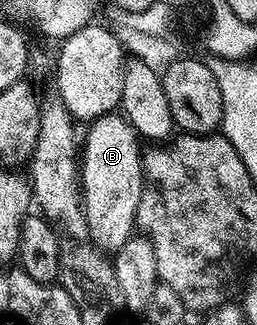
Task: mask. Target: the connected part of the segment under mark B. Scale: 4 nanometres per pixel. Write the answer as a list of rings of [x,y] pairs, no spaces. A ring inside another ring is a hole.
[[[120,113],[99,115],[87,124],[88,136],[82,139],[82,198],[92,240],[105,253],[115,253],[134,235],[138,224],[136,214],[144,192],[144,159],[140,155],[141,140],[136,130]]]

